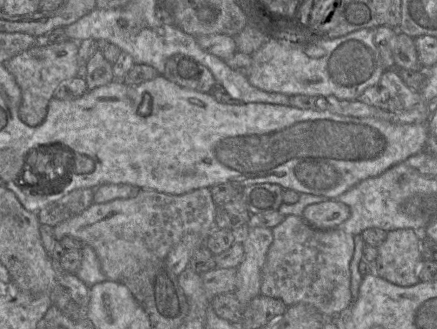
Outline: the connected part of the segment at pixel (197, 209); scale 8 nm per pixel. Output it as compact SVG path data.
M208 187L199 188L182 195L141 189L133 198L115 199L101 204L92 203L82 213L52 227L51 231L57 241L71 236L79 239L83 245L92 247L99 258L106 278L122 282L125 278L142 270L151 261L165 260L170 250L186 234L200 233L208 237L216 229L215 208L216 204Z

